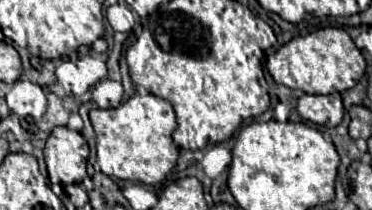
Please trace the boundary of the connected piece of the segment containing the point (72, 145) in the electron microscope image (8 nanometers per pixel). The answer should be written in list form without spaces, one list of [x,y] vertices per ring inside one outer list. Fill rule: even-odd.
[[[67,126],[51,132],[45,144],[45,162],[51,184],[79,184],[87,178],[87,140]]]

